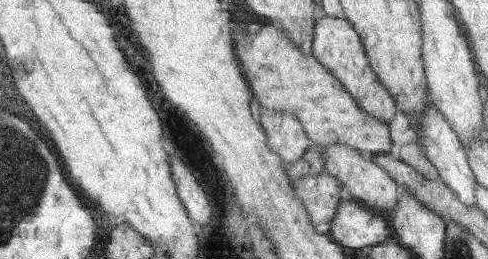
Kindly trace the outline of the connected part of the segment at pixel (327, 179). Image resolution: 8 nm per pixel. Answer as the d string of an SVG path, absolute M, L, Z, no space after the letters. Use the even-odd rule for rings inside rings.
M327 172L319 176L303 176L297 180L297 196L307 206L311 222L315 228L319 224L333 224L337 208L341 204L341 188L345 184Z

